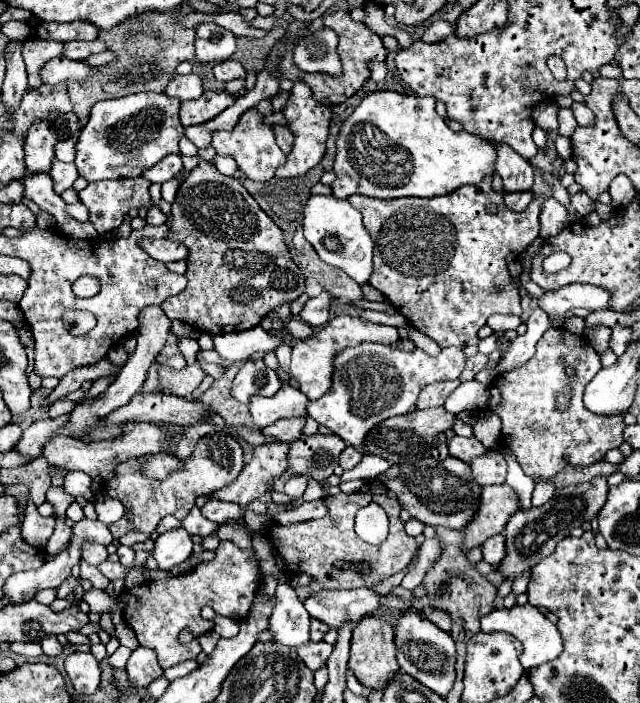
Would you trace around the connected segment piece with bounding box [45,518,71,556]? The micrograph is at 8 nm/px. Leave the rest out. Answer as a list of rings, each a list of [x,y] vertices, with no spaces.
[[[57,518],[55,532],[53,532],[53,536],[47,540],[47,546],[45,546],[47,554],[55,556],[57,552],[61,552],[61,550],[67,546],[69,538],[71,538],[71,528],[65,524],[65,520],[63,520],[63,518]]]

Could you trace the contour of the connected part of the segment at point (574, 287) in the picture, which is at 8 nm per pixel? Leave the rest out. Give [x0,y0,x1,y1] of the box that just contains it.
[539,284,609,326]

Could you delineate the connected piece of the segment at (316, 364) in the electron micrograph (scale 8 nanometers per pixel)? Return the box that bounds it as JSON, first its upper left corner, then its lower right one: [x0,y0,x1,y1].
[291,316,399,400]

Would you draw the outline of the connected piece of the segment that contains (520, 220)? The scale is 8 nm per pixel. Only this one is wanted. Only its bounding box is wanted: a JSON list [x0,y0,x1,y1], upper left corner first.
[347,176,545,356]

